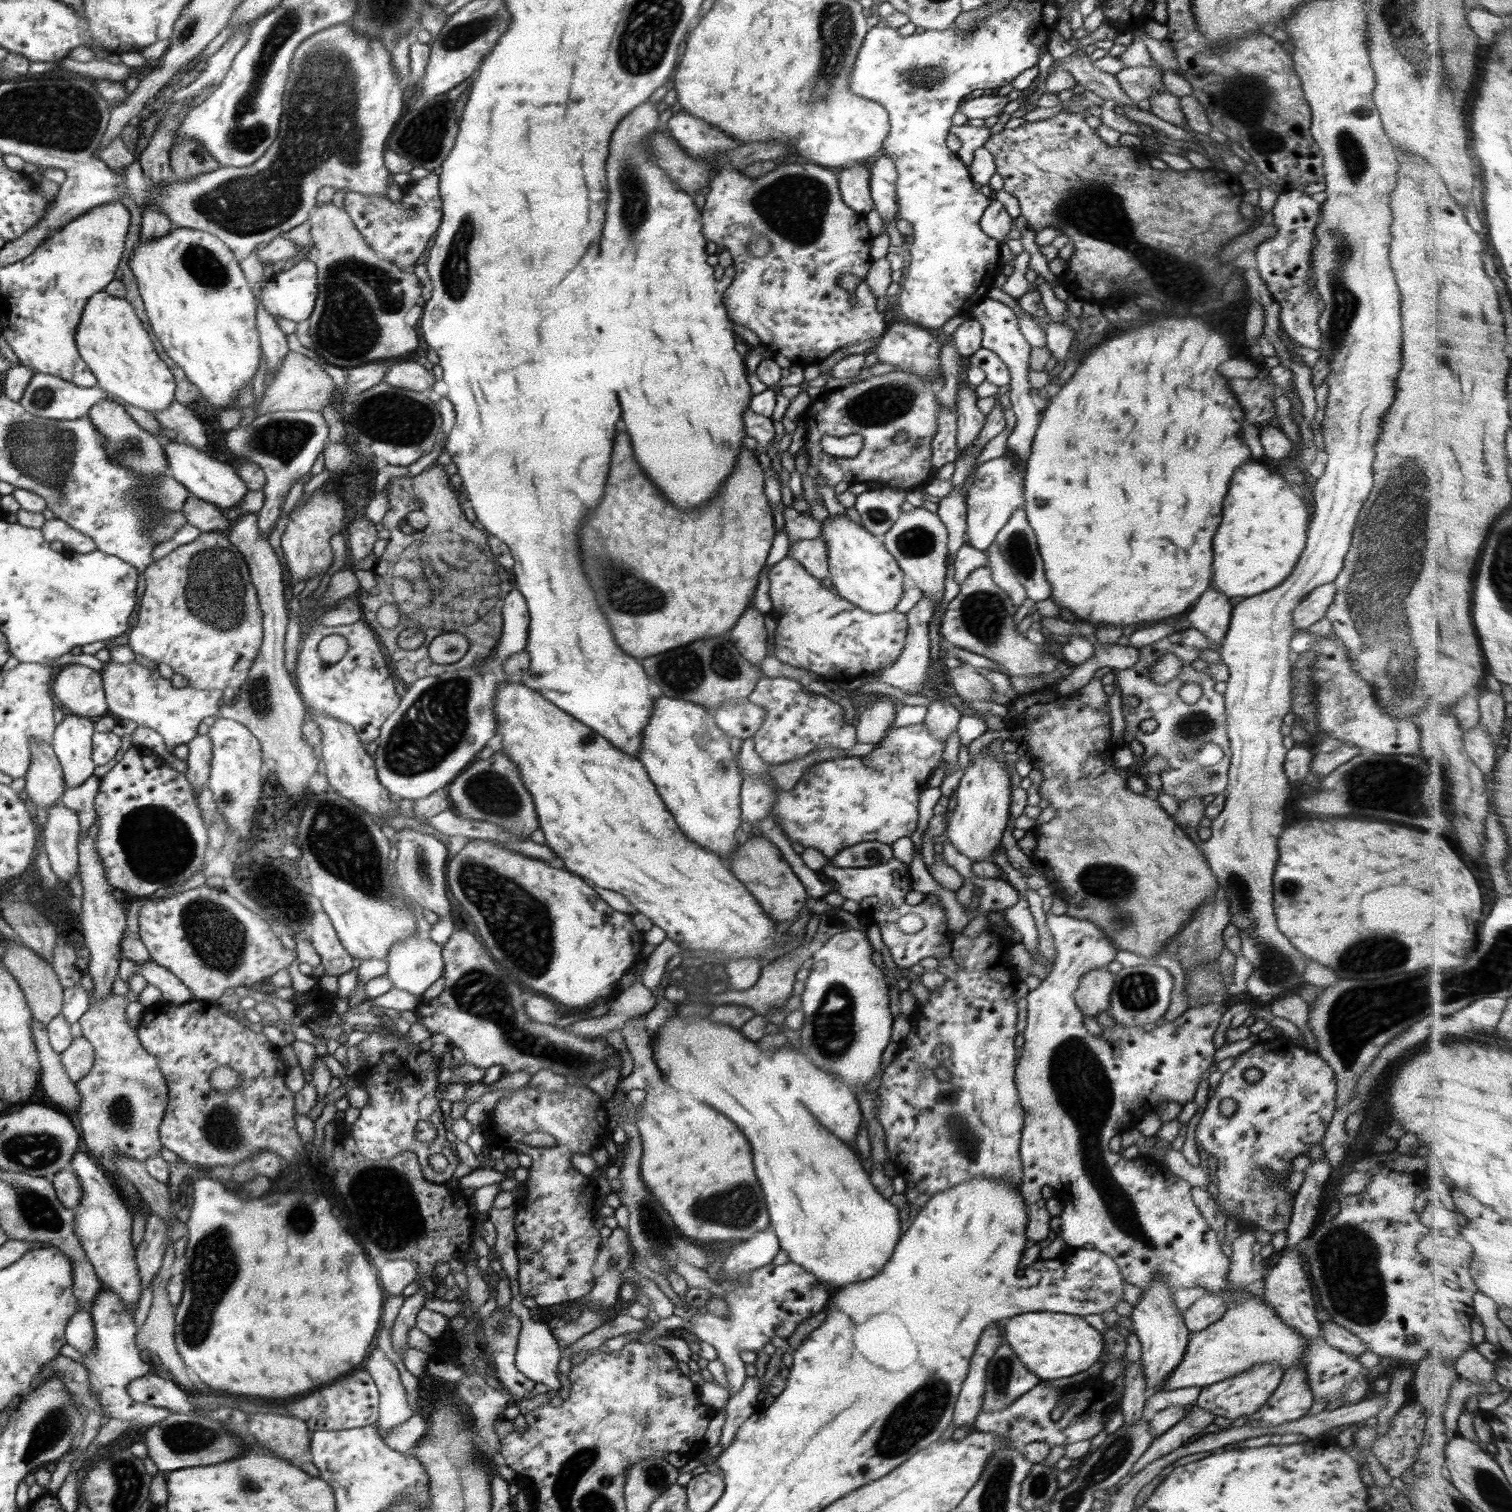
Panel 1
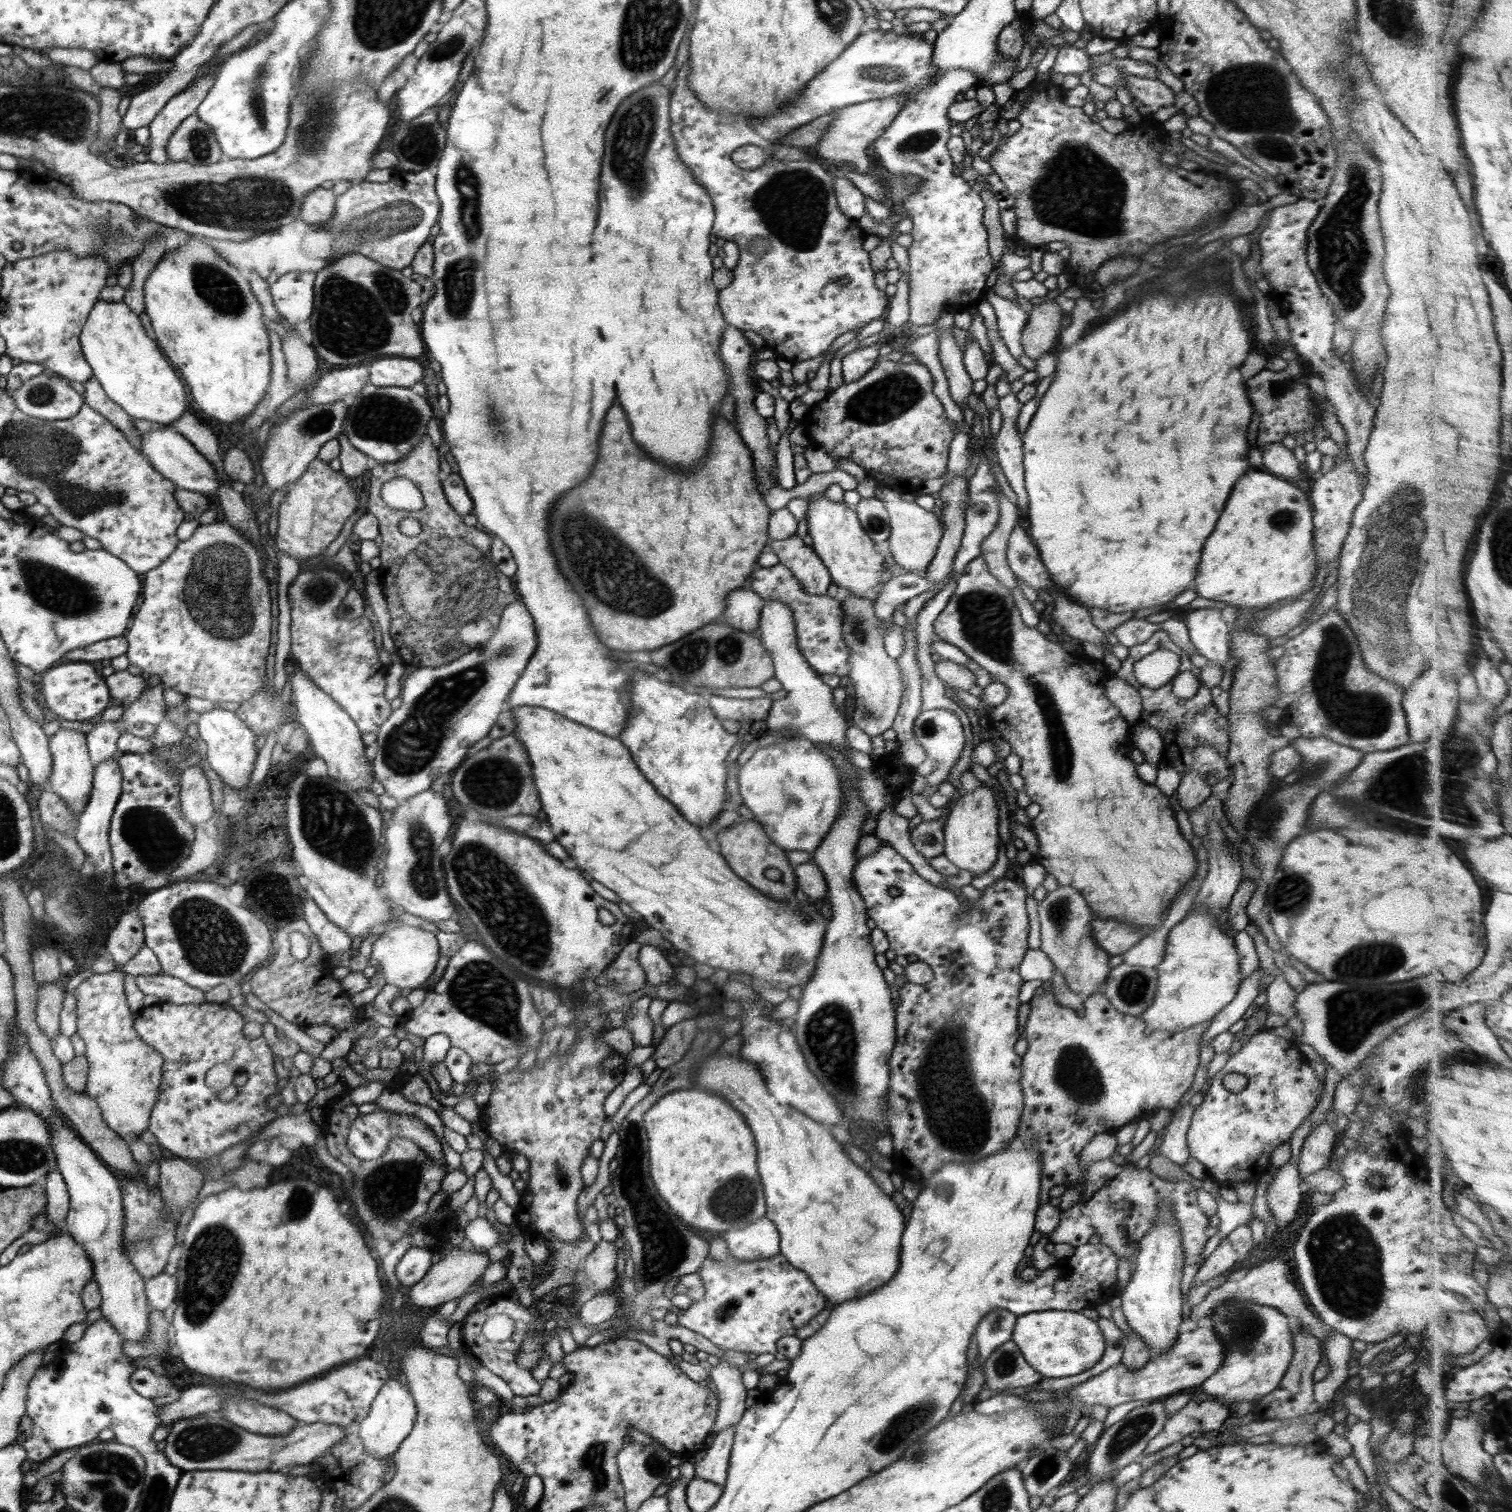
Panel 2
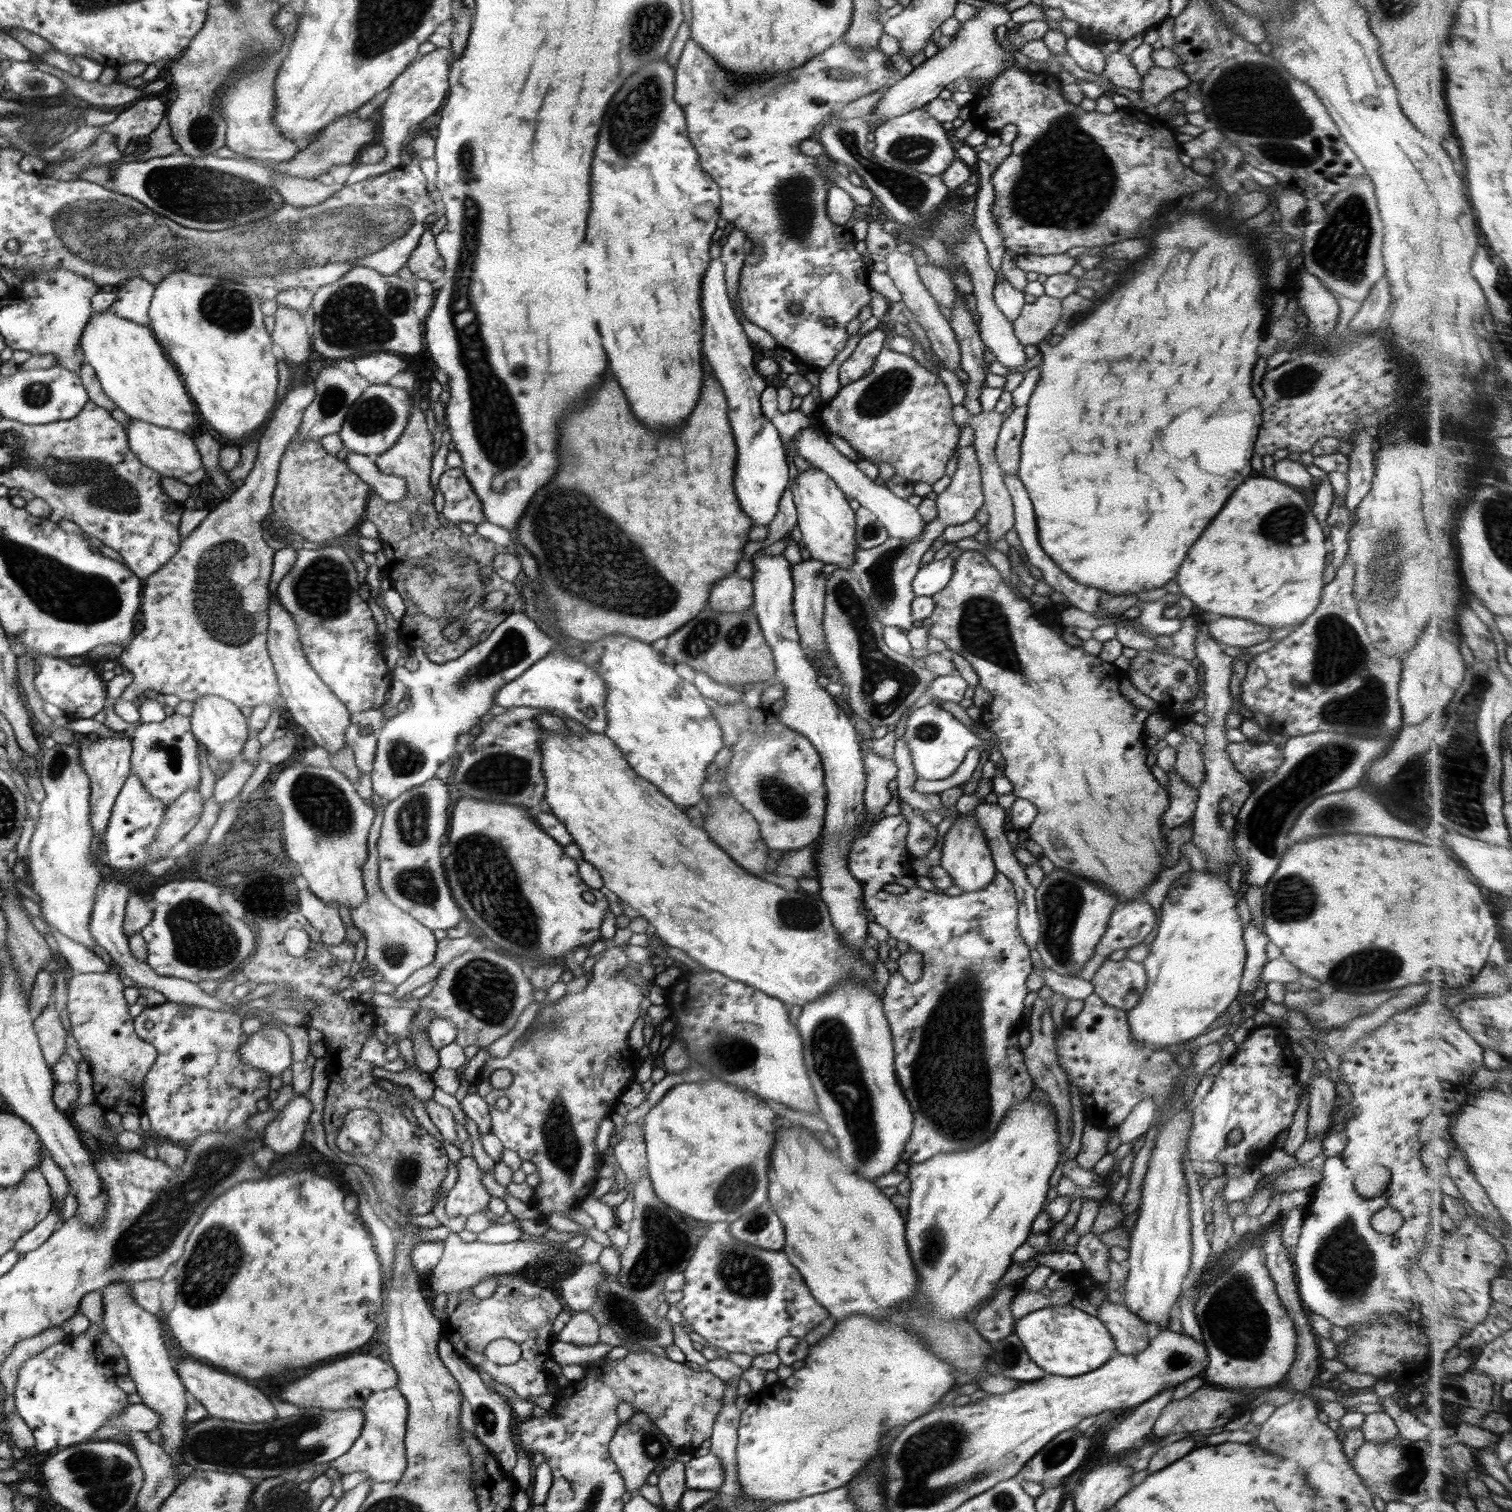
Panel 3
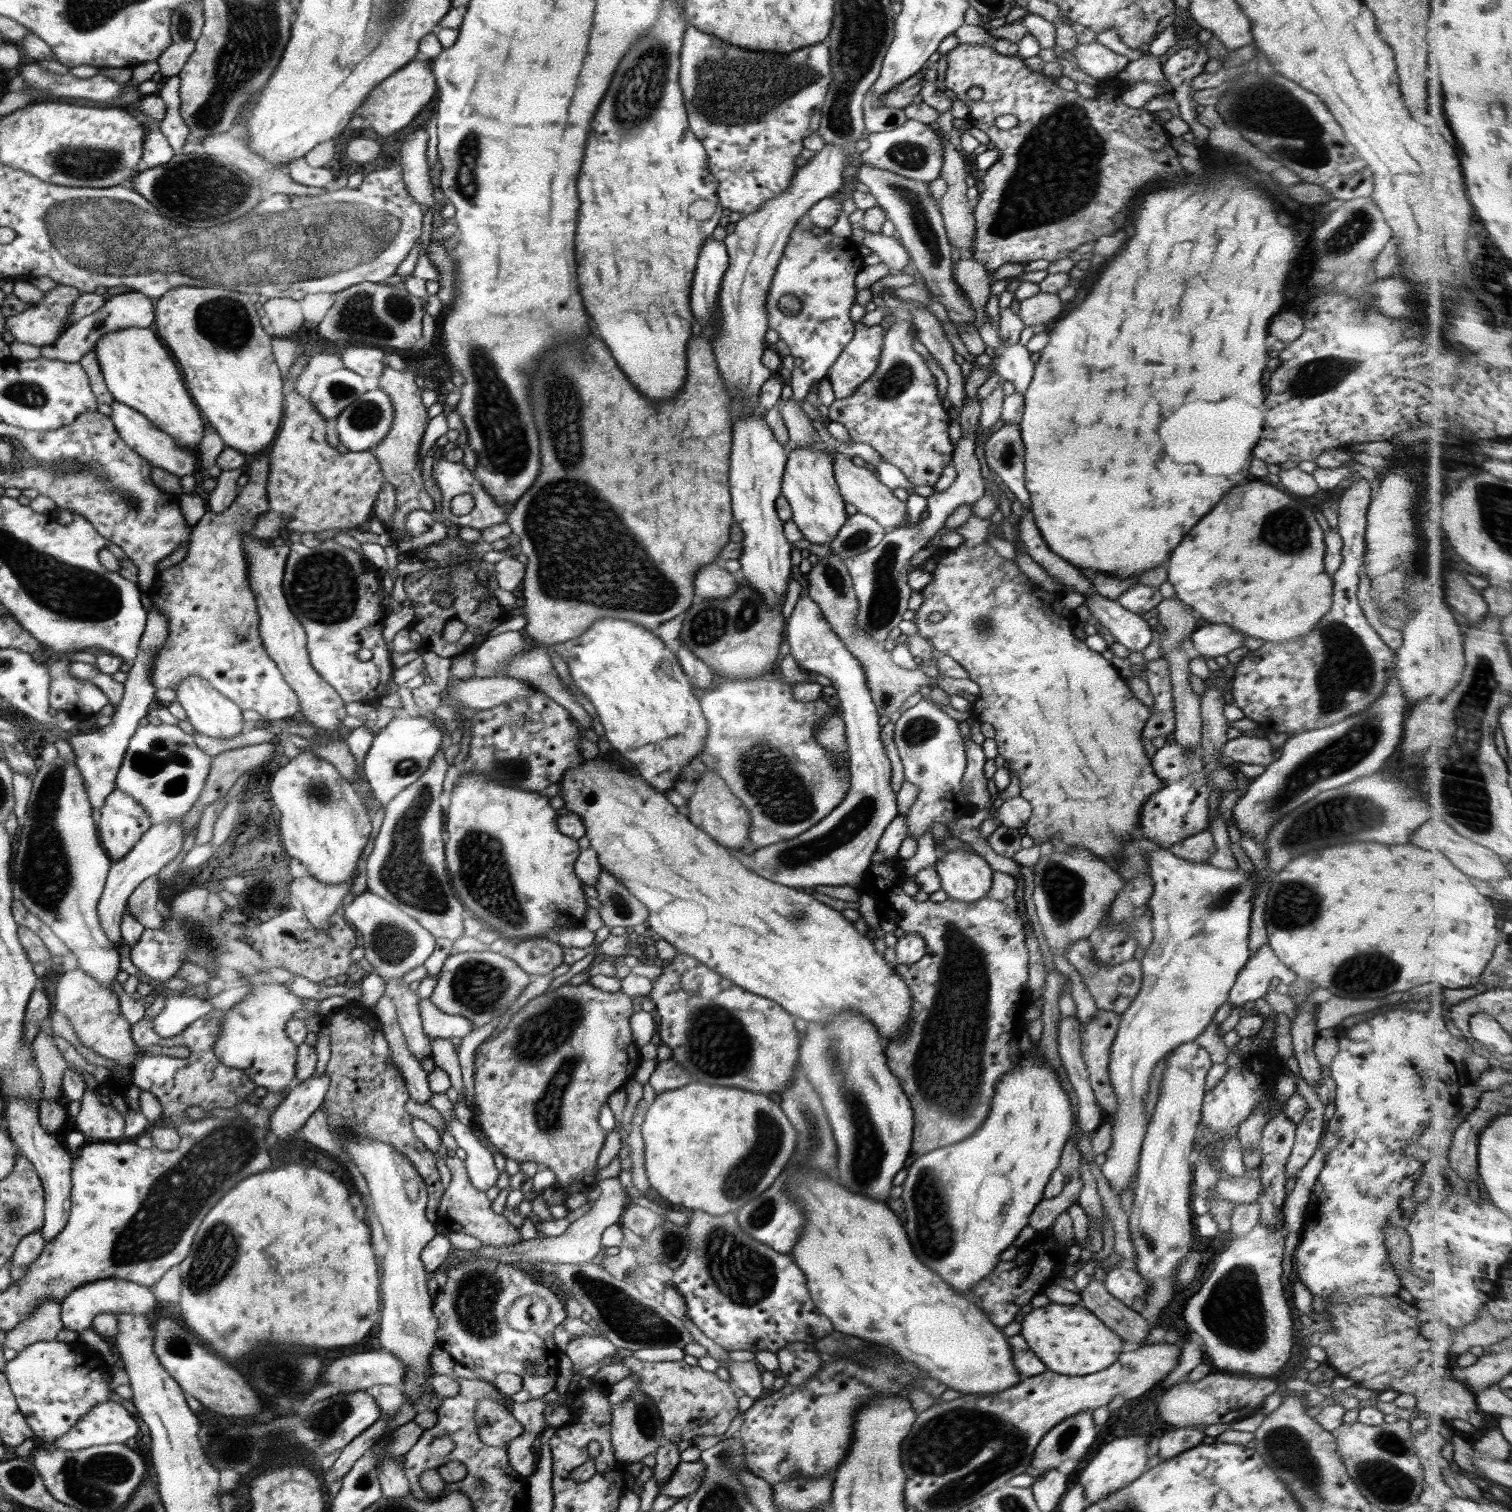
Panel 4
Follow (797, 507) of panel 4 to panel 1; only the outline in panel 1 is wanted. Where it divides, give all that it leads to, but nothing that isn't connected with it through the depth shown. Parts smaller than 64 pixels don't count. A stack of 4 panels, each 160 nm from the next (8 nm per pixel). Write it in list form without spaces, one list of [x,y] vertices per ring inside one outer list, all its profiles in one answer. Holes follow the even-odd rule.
[[[844,514],[829,516],[822,525],[820,538],[826,542],[834,591],[866,612],[882,614],[894,611],[905,589],[905,574],[881,539]]]

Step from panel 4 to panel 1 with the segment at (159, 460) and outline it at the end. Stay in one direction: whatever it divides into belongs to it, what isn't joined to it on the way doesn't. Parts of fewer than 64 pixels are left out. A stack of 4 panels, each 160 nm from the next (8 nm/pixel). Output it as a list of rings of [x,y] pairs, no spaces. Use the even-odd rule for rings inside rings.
[[[169,440],[164,446],[164,452],[169,464],[168,474],[186,488],[193,497],[214,504],[220,510],[234,509],[242,503],[248,488],[240,480],[234,464],[227,464],[215,458],[212,451],[198,449],[186,442]]]

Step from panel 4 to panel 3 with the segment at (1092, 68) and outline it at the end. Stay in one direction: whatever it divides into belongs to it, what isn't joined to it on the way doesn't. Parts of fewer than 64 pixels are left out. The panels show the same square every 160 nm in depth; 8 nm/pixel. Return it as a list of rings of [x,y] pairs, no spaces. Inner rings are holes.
[[[1120,51],[1110,53],[1104,57],[1103,74],[1110,82],[1128,90],[1141,93],[1143,84],[1140,74],[1130,63],[1130,57],[1120,53]]]

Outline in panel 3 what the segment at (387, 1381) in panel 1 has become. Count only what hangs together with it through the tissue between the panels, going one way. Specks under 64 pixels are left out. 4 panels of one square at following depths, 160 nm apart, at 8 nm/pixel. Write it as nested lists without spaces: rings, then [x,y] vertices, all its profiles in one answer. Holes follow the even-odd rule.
[[[396,1388],[372,1393],[361,1408],[365,1421],[360,1437],[354,1445],[336,1461],[326,1467],[336,1469],[342,1475],[365,1472],[376,1484],[396,1485],[407,1468],[405,1452],[405,1432],[408,1418],[408,1405],[404,1395]]]

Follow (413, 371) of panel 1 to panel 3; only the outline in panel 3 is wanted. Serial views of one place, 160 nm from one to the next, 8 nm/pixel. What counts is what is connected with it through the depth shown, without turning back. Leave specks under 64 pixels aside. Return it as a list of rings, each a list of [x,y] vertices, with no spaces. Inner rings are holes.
[[[372,352],[370,356],[362,356],[352,360],[357,372],[372,385],[388,384],[396,374],[409,370],[404,360],[392,356],[393,353]]]

